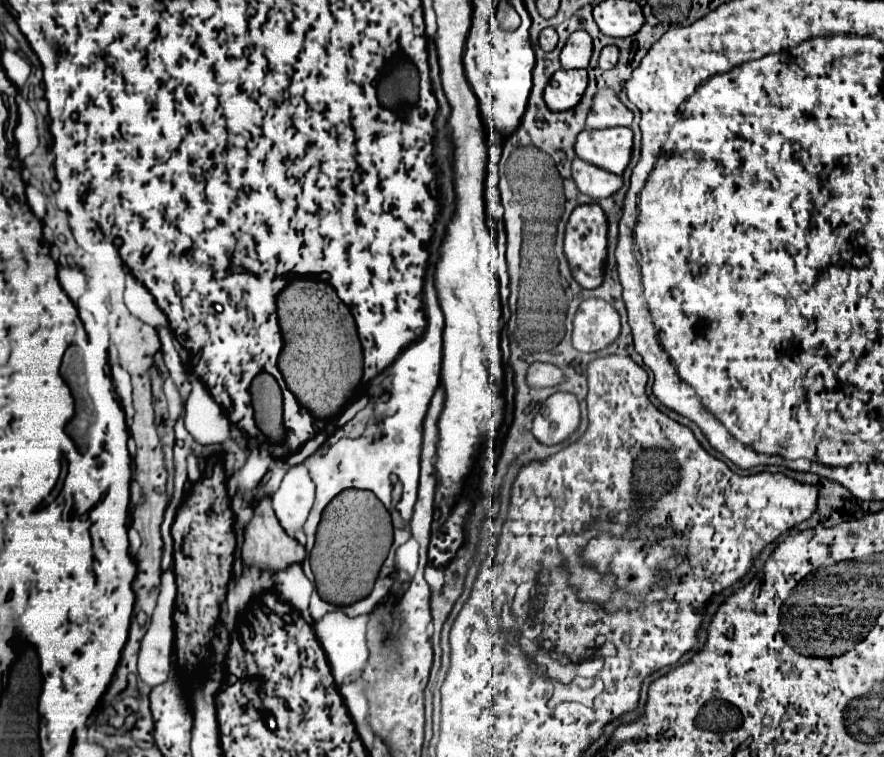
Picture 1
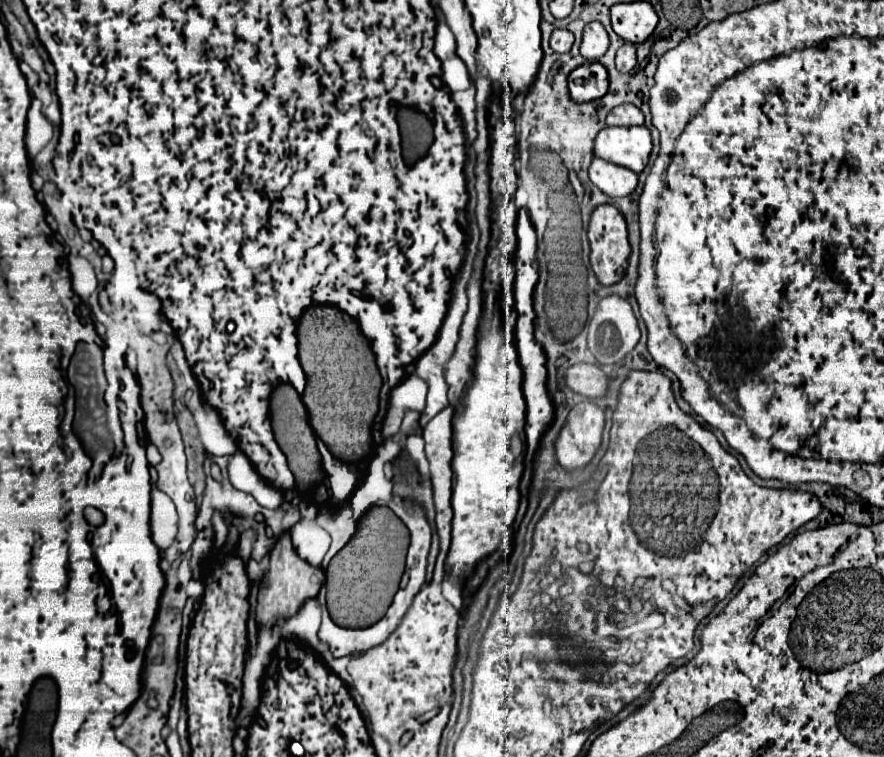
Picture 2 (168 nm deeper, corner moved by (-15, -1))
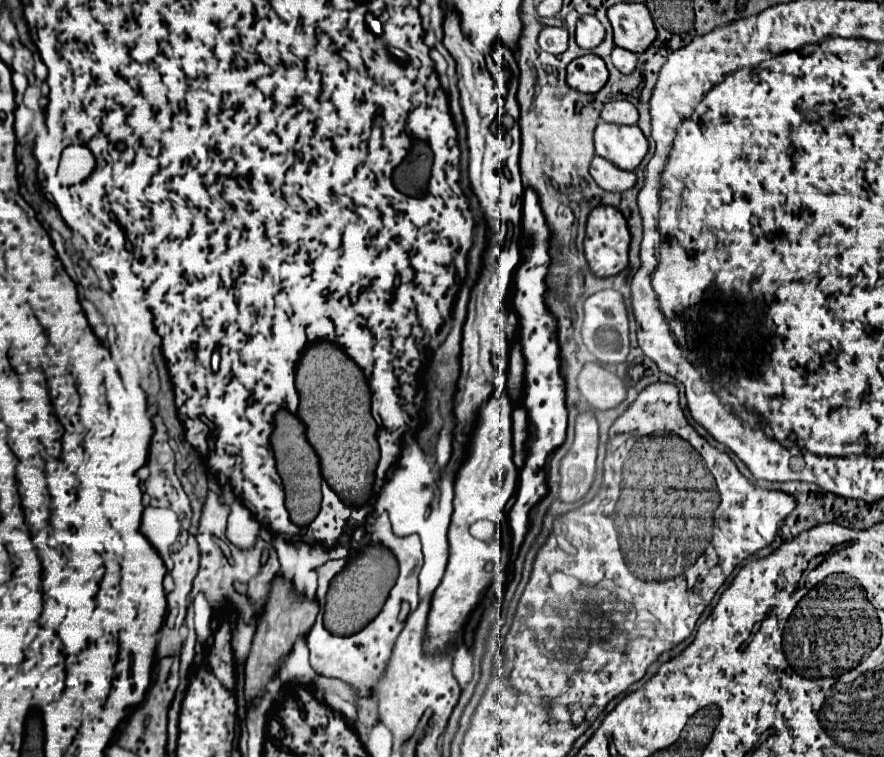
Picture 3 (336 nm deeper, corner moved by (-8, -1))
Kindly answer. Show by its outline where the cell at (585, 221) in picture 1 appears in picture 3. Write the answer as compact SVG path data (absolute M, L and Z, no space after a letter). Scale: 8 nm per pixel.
M596 206L588 216L586 240L584 240L590 270L600 278L616 276L628 266L628 246L630 246L630 232L622 212L616 210L614 206Z

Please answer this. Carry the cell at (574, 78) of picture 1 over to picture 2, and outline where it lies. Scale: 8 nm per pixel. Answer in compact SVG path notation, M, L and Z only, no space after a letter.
M585 62L569 74L567 86L569 86L569 96L573 102L597 100L597 98L605 96L607 88L609 88L607 70L599 62L595 62L595 64Z

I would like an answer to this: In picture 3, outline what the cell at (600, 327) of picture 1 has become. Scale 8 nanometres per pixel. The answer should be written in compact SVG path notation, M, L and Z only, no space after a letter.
M604 290L596 292L584 302L584 324L582 324L582 338L586 348L600 360L608 364L620 364L626 360L630 352L628 342L628 308L620 292Z

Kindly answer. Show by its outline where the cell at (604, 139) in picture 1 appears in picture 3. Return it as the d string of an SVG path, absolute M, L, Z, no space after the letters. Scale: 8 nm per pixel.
M600 122L594 130L596 154L622 170L636 170L648 152L648 140L638 126Z

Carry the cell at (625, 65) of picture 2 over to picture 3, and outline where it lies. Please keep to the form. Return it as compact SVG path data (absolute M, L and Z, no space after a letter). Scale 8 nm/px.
M614 48L612 50L612 62L614 66L622 72L622 74L630 74L634 68L636 68L636 62L638 62L638 54L630 52L630 50L624 50L624 48Z

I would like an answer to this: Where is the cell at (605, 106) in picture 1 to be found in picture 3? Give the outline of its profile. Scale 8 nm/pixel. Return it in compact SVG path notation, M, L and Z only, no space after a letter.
M612 100L602 108L600 118L604 122L612 122L612 124L636 124L638 122L638 110L632 102Z

